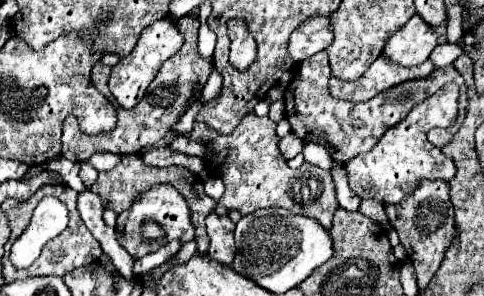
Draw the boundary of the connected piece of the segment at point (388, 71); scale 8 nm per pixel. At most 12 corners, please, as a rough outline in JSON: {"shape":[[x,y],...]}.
{"shape":[[380,54],[358,80],[330,78],[330,94],[366,102],[434,70],[430,60],[404,68]]}

